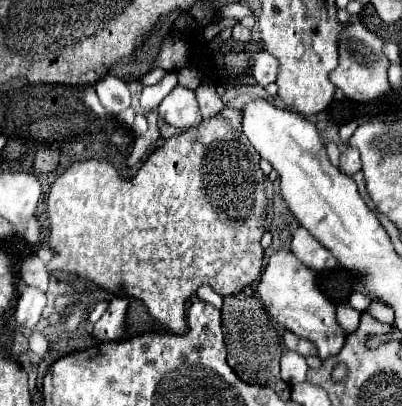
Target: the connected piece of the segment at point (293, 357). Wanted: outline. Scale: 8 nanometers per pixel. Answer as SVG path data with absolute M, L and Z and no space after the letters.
M296 352L284 353L280 360L280 375L286 383L300 383L306 380L308 365L306 359Z

